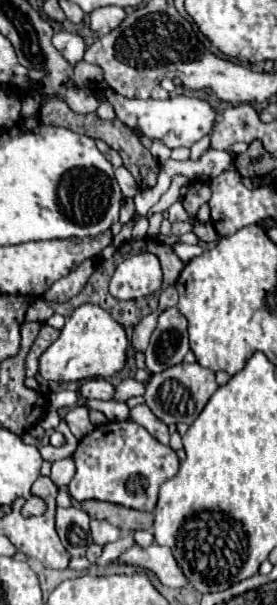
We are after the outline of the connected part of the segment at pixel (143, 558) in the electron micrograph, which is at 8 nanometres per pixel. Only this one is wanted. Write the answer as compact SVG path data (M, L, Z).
M156 543L150 545L150 547L134 545L118 561L154 571L158 575L158 579L162 581L162 585L166 585L166 587L180 589L180 587L188 585L186 575L182 573L180 565L176 563L176 559L174 559L174 555L168 547L162 547L162 545L156 545Z

